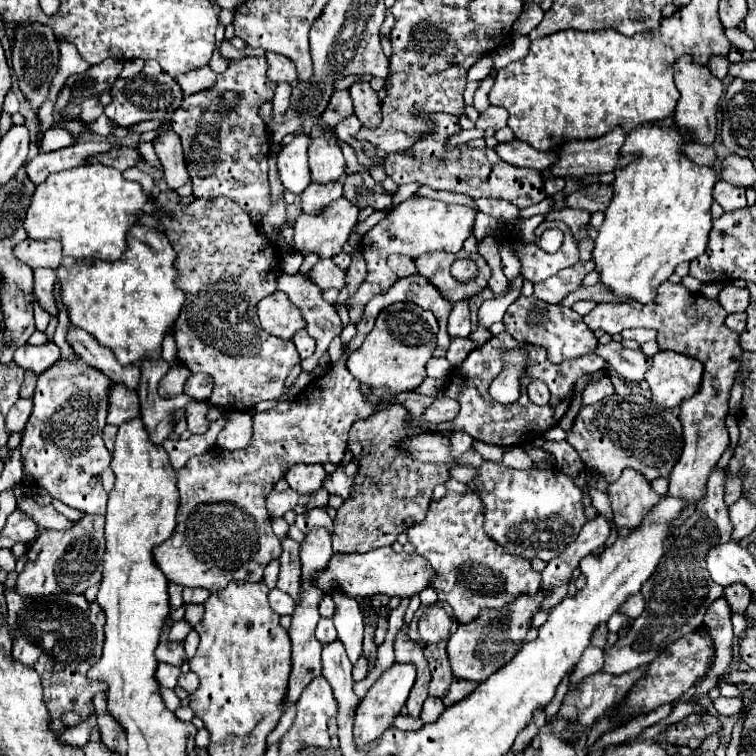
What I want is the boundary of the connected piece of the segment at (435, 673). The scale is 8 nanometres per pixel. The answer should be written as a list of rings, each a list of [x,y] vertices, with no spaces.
[[[424,645],[424,657],[428,659],[428,667],[432,673],[430,695],[436,695],[442,699],[452,681],[452,671],[446,657],[446,649],[438,649],[438,647],[444,647],[444,645]]]

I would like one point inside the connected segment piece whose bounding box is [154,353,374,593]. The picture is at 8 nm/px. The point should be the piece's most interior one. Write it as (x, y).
(223, 533)

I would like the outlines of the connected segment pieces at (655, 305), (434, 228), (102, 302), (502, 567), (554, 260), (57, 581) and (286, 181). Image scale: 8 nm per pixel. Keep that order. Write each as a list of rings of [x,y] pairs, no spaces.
[[[666,281],[660,285],[658,295],[652,303],[630,301],[628,305],[606,305],[600,303],[594,311],[584,317],[584,323],[596,331],[602,329],[606,333],[620,333],[630,327],[646,327],[658,333],[658,345],[662,351],[670,349],[676,353],[692,355],[700,359],[704,365],[704,375],[700,383],[700,393],[696,397],[688,397],[688,401],[680,403],[680,423],[684,429],[684,449],[670,473],[670,489],[668,495],[682,497],[686,503],[696,503],[706,493],[706,479],[712,473],[720,455],[728,449],[728,431],[726,431],[726,413],[732,383],[740,371],[740,345],[738,333],[730,331],[724,325],[726,313],[716,299],[708,299],[702,293],[690,293],[682,283],[674,285]]]
[[[412,195],[406,201],[402,201],[386,219],[382,219],[376,227],[372,227],[360,241],[360,249],[368,265],[368,275],[366,275],[366,281],[356,291],[356,295],[350,299],[350,321],[358,323],[366,303],[374,295],[388,291],[398,280],[386,265],[388,255],[404,253],[412,259],[418,259],[420,255],[432,253],[432,251],[456,253],[462,249],[462,243],[470,237],[474,229],[474,219],[476,219],[476,211],[466,205],[446,205],[442,201],[420,197],[420,195]]]
[[[134,225],[128,231],[128,249],[122,253],[118,261],[76,261],[72,257],[62,257],[62,265],[58,267],[56,275],[60,281],[60,297],[68,311],[70,321],[88,331],[100,345],[114,351],[116,359],[122,365],[138,363],[144,357],[160,357],[162,353],[162,337],[164,333],[174,327],[174,321],[184,303],[184,291],[176,285],[178,269],[174,265],[176,251],[172,249],[168,237],[160,233],[162,247],[156,251],[144,241],[144,233],[148,227]]]
[[[448,491],[442,499],[432,499],[428,513],[420,525],[412,525],[412,529],[406,531],[408,543],[414,545],[416,553],[422,555],[434,569],[430,587],[438,593],[438,601],[446,601],[454,609],[454,617],[458,623],[474,621],[480,613],[480,609],[502,609],[506,603],[516,601],[520,595],[536,595],[540,589],[540,573],[534,573],[530,567],[530,561],[524,557],[510,555],[502,545],[496,545],[490,541],[488,533],[484,533],[484,505],[480,497],[474,497],[474,493],[454,493]]]
[[[562,221],[542,223],[538,227],[536,235],[542,235],[550,227],[558,227],[564,233],[564,243],[556,253],[546,253],[536,243],[525,244],[522,241],[509,239],[514,251],[516,251],[516,255],[520,257],[522,275],[532,283],[540,283],[544,279],[552,277],[554,273],[558,273],[560,269],[566,269],[566,267],[570,267],[570,265],[574,265],[578,261],[578,245],[576,245],[570,229],[566,227],[566,223],[562,223]]]
[[[84,515],[68,531],[42,531],[26,555],[28,561],[26,561],[24,571],[18,575],[16,593],[26,595],[26,597],[84,593],[90,585],[100,585],[102,581],[102,555],[104,555],[104,517],[102,515]]]
[[[296,135],[292,143],[284,145],[282,151],[278,153],[280,181],[294,195],[300,195],[310,185],[308,141],[312,141],[310,135]]]

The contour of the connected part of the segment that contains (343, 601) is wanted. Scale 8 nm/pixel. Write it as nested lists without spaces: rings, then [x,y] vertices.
[[[336,593],[332,599],[336,603],[332,621],[336,625],[338,639],[344,643],[350,661],[356,663],[362,655],[360,649],[362,649],[362,637],[364,637],[364,617],[360,613],[356,599],[344,597],[340,593]]]

